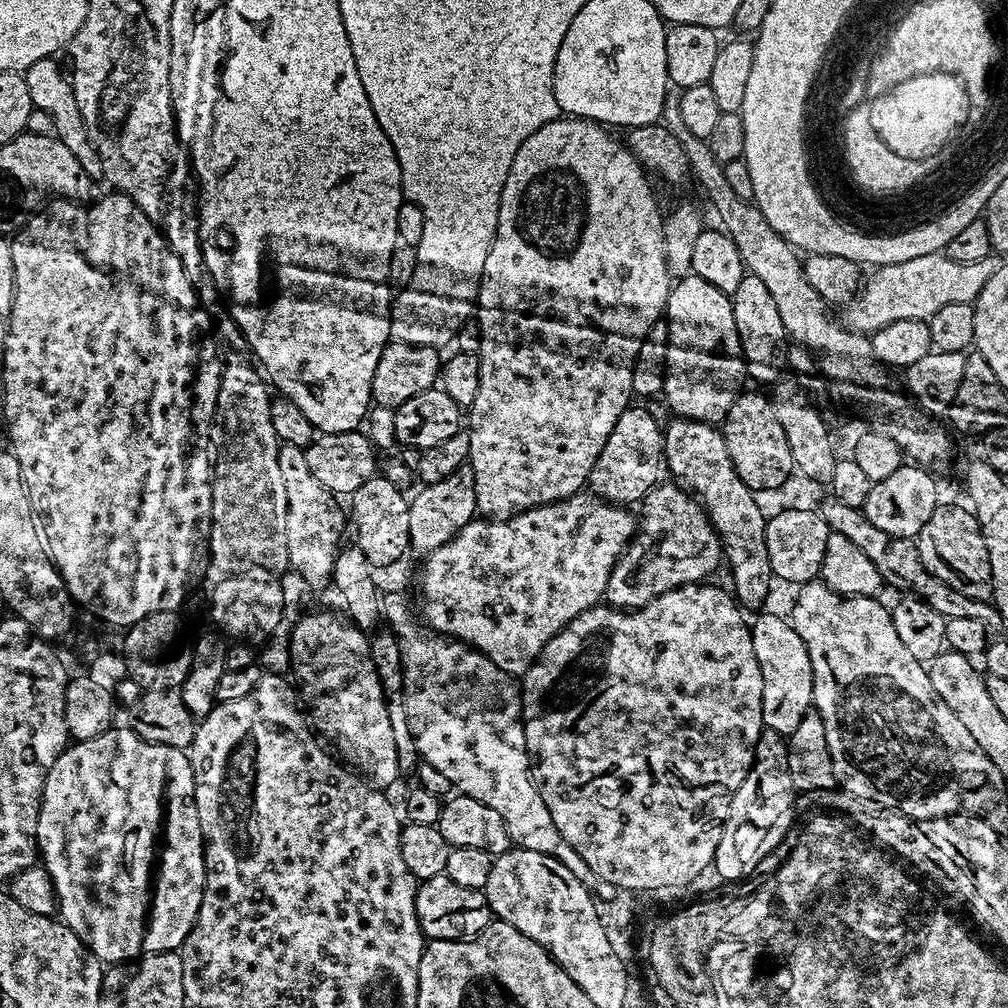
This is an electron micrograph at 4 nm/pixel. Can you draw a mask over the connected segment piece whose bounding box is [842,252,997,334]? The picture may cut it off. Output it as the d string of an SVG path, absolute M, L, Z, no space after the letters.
M944 252L922 254L922 258L910 258L910 262L882 264L867 273L862 287L843 309L842 320L847 327L865 334L877 332L882 326L890 326L890 322L898 322L902 318L928 320L942 306L950 306L950 302L966 302L972 304L978 298L982 286L990 282L997 261L989 258L982 262L954 262Z

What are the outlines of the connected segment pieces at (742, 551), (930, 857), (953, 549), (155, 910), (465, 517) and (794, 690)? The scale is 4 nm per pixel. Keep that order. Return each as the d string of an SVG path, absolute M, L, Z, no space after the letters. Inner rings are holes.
M669 419L669 424L663 429L664 434L664 464L673 472L675 483L692 493L704 506L709 522L720 539L723 559L726 568L732 571L731 591L741 605L760 604L768 596L768 587L774 584L774 577L770 570L770 553L766 551L766 512L760 509L757 493L738 478L734 470L734 462L730 462L730 450L726 450L723 431L711 424L703 424L701 420Z
M836 788L822 790L818 796L815 792L799 793L795 797L794 804L797 809L812 808L815 806L816 800L820 800L821 809L832 810L832 807L836 807L837 810L835 809L835 811L847 817L857 829L864 832L865 830L868 831L877 840L873 841L881 849L895 854L901 861L909 860L917 868L917 870L915 869L917 873L930 878L930 868L938 868L938 861L934 854L934 842L926 842L923 831L909 817L903 816L900 812L894 812L879 806L869 806L867 803L857 800L849 792L837 790Z
M941 503L930 514L926 526L915 536L922 566L931 576L944 582L952 590L966 594L966 598L987 601L992 594L990 554L986 550L986 538L980 533L976 513L967 507Z
M113 726L107 732L98 734L98 738L90 738L89 740L78 740L69 743L64 749L64 753L56 759L54 766L50 766L50 770L46 774L46 782L42 790L42 798L40 799L40 813L38 814L38 830L36 831L36 847L38 849L39 859L42 866L48 871L48 877L52 879L52 885L56 891L58 901L58 916L68 925L70 930L74 930L74 934L78 934L78 938L83 944L87 944L89 952L101 962L131 962L149 952L171 952L179 949L180 945L190 934L190 930L196 921L196 915L200 909L202 902L202 894L204 893L204 835L200 829L198 822L198 810L196 809L196 799L194 798L194 774L192 773L192 761L189 753L183 748L175 748L174 746L162 746L161 744L151 744L146 742L138 733L132 731L127 726Z
M469 463L464 464L454 474L442 478L442 482L423 485L421 492L408 501L410 510L410 548L420 558L426 558L434 550L446 546L460 533L461 528L477 515L476 495L474 494L474 474Z
M764 612L750 624L754 642L754 658L758 658L758 670L762 670L762 718L765 728L787 738L802 722L802 714L813 707L814 678L810 666L810 654L806 642L798 638L798 630L784 617Z

